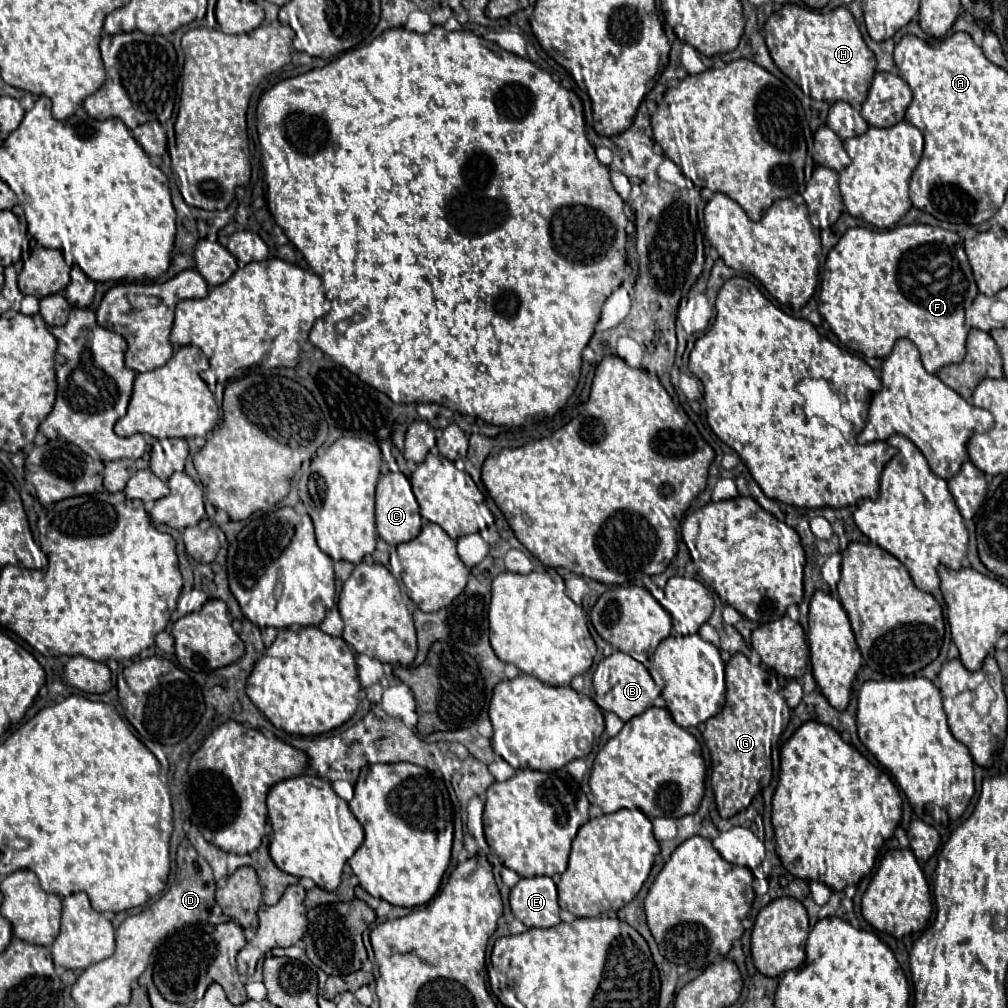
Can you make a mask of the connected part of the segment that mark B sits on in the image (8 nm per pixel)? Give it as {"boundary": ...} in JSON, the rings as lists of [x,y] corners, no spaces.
{"boundary":[[[613,652],[611,656],[603,658],[593,674],[592,684],[597,706],[605,712],[617,714],[623,722],[631,720],[633,716],[643,714],[647,708],[653,706],[655,698],[661,694],[661,688],[653,682],[647,668],[625,652]]]}

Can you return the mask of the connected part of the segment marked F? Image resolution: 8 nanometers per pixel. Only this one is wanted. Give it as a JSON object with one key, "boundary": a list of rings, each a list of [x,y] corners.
{"boundary":[[[927,224],[897,226],[881,232],[849,228],[827,254],[821,277],[819,314],[829,322],[841,344],[863,356],[887,358],[899,338],[909,338],[917,346],[925,370],[935,374],[939,368],[959,364],[965,358],[967,328],[963,320],[965,310],[977,294],[973,272],[963,252],[963,238],[957,232]]]}

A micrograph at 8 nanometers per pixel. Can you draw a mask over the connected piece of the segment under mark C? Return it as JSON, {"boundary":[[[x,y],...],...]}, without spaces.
{"boundary":[[[389,472],[379,478],[375,492],[375,520],[379,538],[391,546],[409,542],[421,532],[423,520],[419,514],[419,504],[411,492],[409,480],[401,472]]]}

